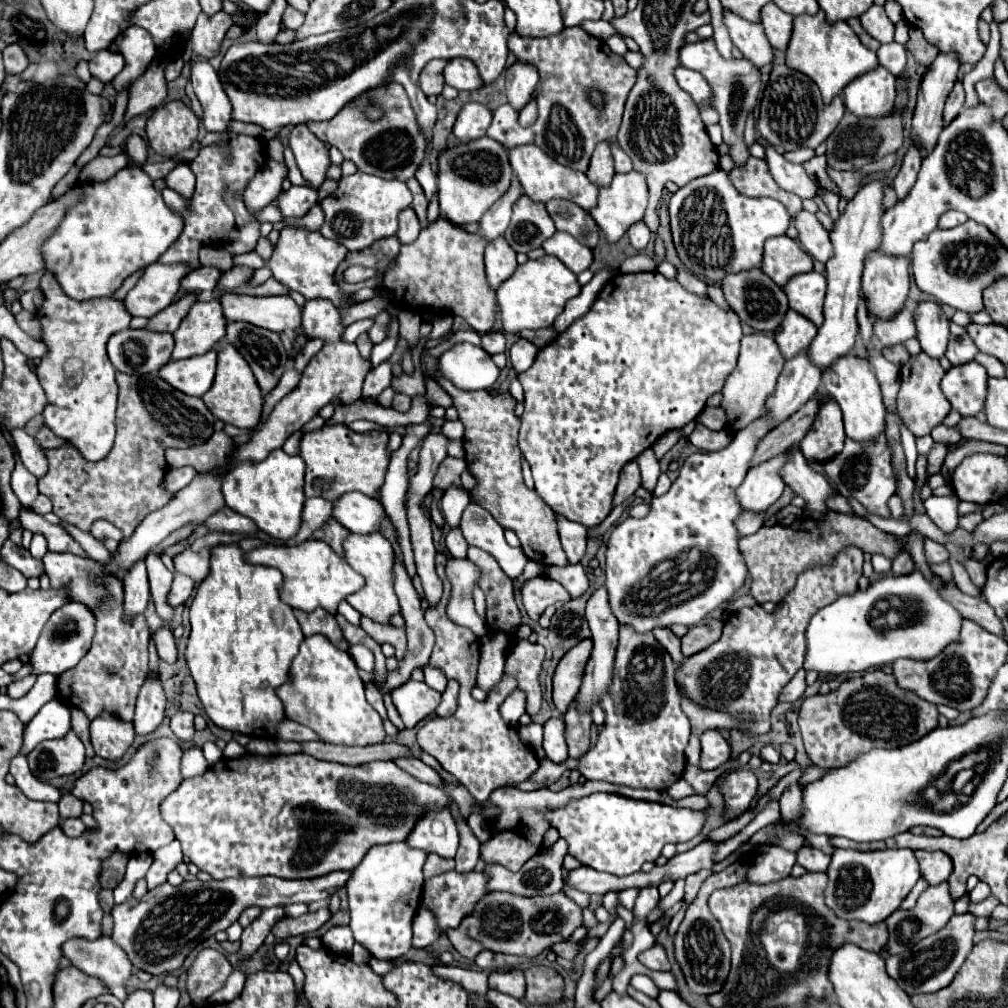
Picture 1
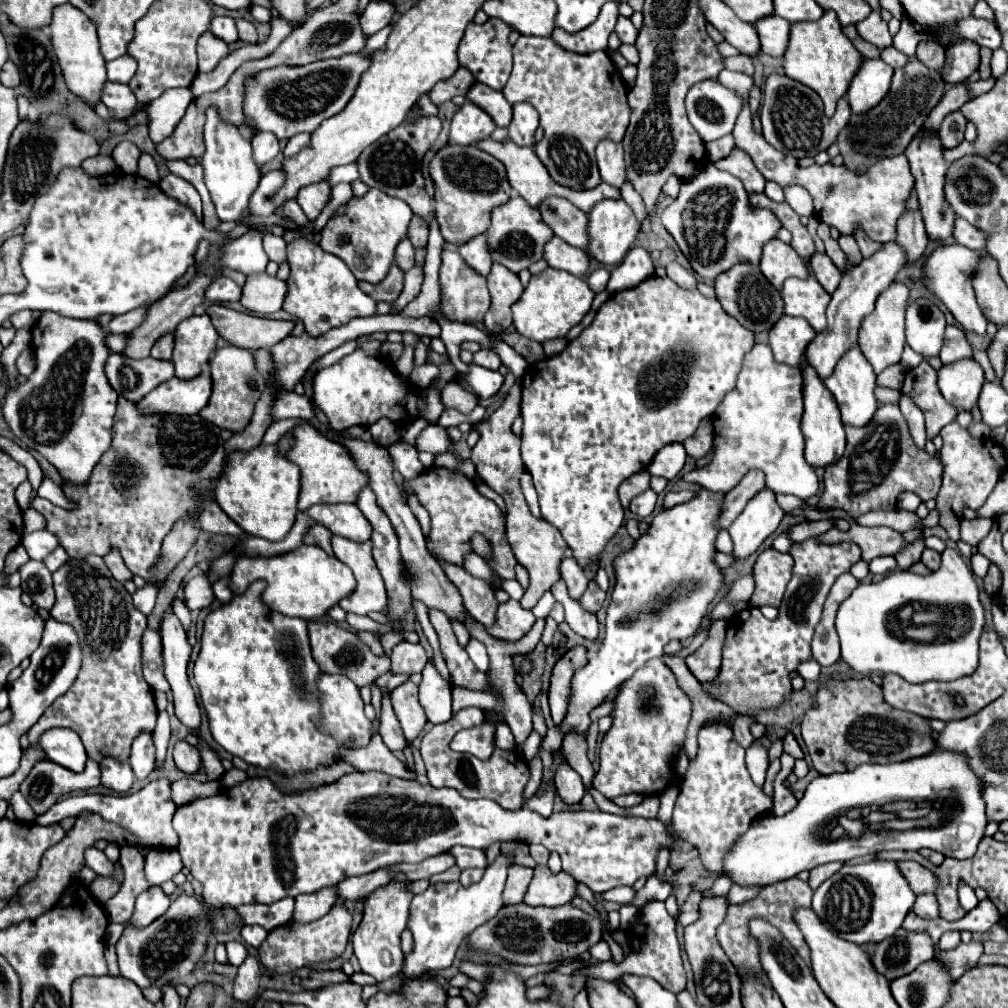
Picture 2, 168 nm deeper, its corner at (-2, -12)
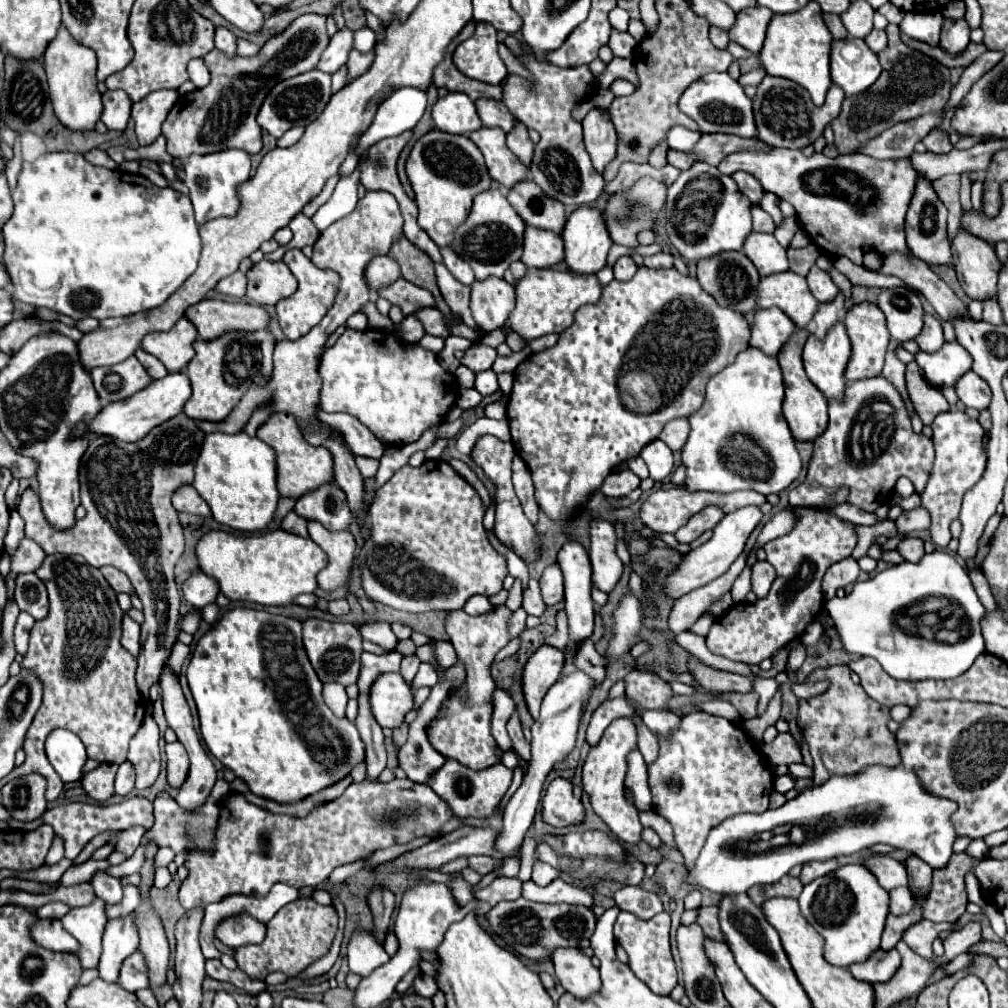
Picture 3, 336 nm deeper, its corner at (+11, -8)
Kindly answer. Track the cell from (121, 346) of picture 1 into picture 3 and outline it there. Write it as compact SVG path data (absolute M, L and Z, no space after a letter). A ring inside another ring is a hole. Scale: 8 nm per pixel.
M129 356L127 360L113 366L93 368L91 378L103 402L125 400L151 382L151 376L145 372L143 364L139 364L135 356Z

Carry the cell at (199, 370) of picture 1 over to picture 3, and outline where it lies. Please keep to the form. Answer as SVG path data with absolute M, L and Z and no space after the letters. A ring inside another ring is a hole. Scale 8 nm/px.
M177 372L177 374L167 374L161 380L151 382L147 388L143 388L141 392L129 396L129 400L119 400L113 404L107 404L89 426L81 426L77 428L77 434L81 432L93 432L95 436L107 434L107 436L115 436L123 442L137 442L139 438L143 438L153 426L177 416L183 412L185 402L189 400L191 394L191 384L187 374Z

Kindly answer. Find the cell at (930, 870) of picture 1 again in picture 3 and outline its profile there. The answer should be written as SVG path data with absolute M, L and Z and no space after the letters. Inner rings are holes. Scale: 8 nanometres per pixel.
M871 856L865 864L879 880L879 884L885 888L885 890L893 890L893 888L899 888L899 886L907 886L907 872L903 868L901 862L897 862L895 858L891 856Z

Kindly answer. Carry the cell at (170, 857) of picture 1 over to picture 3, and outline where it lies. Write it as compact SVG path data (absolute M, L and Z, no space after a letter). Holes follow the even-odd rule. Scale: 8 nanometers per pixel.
M133 912L125 918L109 920L103 934L99 976L107 982L117 982L121 962L135 950L137 950L137 926L133 924Z

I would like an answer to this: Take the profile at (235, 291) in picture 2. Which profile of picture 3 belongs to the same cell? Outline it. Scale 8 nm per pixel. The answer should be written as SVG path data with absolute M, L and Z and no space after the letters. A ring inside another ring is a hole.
M235 272L223 280L219 280L215 284L215 292L223 294L223 296L229 296L229 298L235 298L235 300L241 300L245 296L245 288L247 288L247 280L245 280L245 274L241 272Z

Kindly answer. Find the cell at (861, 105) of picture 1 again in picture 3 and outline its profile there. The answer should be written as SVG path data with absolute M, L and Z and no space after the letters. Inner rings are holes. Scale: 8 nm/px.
M835 40L831 48L831 80L841 86L845 96L855 96L869 88L881 74L877 56L863 40Z

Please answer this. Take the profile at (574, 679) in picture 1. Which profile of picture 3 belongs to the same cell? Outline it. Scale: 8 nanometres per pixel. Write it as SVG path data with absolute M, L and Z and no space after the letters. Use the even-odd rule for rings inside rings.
M549 644L541 646L525 664L523 690L525 690L525 700L533 718L539 716L541 700L551 688L551 684L561 676L563 666L565 666L563 650Z

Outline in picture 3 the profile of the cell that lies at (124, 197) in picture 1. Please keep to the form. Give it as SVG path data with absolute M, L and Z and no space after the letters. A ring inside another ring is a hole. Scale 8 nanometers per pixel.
M49 152L49 154L39 156L33 162L23 162L19 182L13 190L13 204L15 204L13 216L1 228L3 242L5 242L3 262L7 266L7 272L15 272L13 298L21 300L25 304L43 306L43 308L55 310L59 314L67 314L75 320L83 320L89 316L97 318L97 320L105 320L111 316L131 316L131 314L151 310L151 308L157 308L159 304L163 304L197 268L197 260L199 260L199 252L201 252L201 238L199 238L199 226L193 218L193 206L191 206L189 196L185 196L169 186L159 188L141 174L99 168L99 166L89 164L81 154L75 154L75 152Z

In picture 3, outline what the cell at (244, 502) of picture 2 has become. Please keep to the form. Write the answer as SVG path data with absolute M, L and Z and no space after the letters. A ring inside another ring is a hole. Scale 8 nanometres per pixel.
M243 432L207 434L195 464L193 488L209 504L219 524L241 532L261 532L273 520L279 500L275 452L263 440Z

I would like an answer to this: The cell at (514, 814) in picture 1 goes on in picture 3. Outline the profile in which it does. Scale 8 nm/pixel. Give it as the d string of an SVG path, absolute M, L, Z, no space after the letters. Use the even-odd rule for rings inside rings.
M499 876L495 878L487 888L477 890L475 896L479 900L489 902L491 906L495 906L501 900L517 900L521 896L521 882L517 878L507 878L507 876Z

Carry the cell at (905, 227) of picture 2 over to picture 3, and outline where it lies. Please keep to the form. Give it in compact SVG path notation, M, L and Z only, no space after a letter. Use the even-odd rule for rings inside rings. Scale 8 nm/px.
M889 252L885 256L879 274L897 276L907 286L919 290L941 316L941 320L949 320L951 314L963 312L965 304L955 296L955 292L931 270L929 264L913 256L911 252Z

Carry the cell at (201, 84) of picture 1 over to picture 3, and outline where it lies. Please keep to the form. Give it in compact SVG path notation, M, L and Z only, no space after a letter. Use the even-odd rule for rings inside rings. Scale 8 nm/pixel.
M221 150L221 152L213 152L213 154L193 154L183 162L183 170L185 170L185 184L189 188L189 198L193 202L195 208L195 220L197 224L205 224L213 218L219 216L233 216L233 212L237 212L239 208L239 200L237 200L237 184L249 180L251 176L251 160L249 154L245 154L243 150Z

